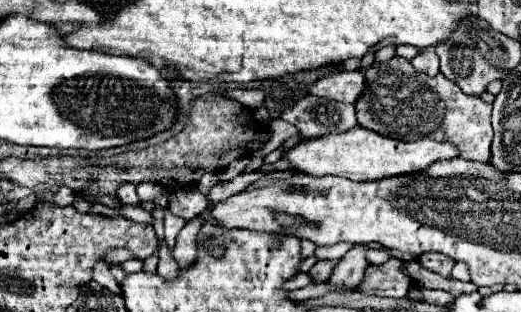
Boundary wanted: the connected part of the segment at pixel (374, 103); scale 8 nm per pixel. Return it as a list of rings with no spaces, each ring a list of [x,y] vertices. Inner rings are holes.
[[[397,55],[387,63],[373,63],[371,67],[359,71],[365,77],[365,89],[355,101],[357,125],[399,141],[415,141],[419,137],[447,141],[459,149],[459,157],[463,159],[481,163],[489,161],[493,107],[481,97],[465,95],[455,83],[447,81],[443,73],[427,77],[425,73],[415,71],[407,59]]]

